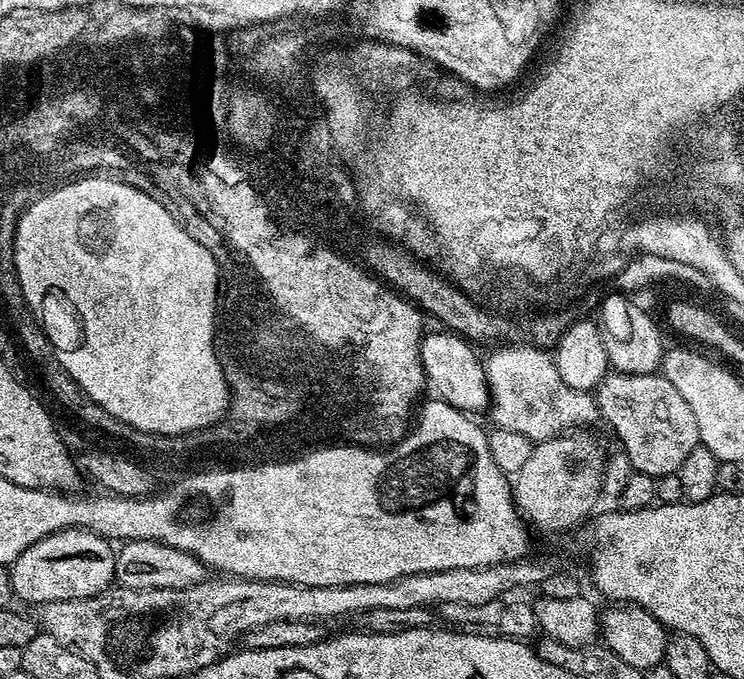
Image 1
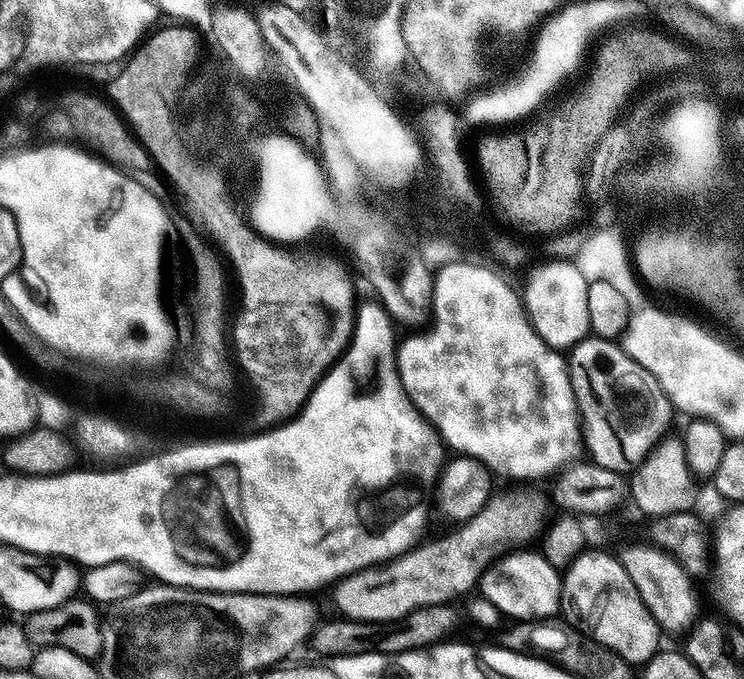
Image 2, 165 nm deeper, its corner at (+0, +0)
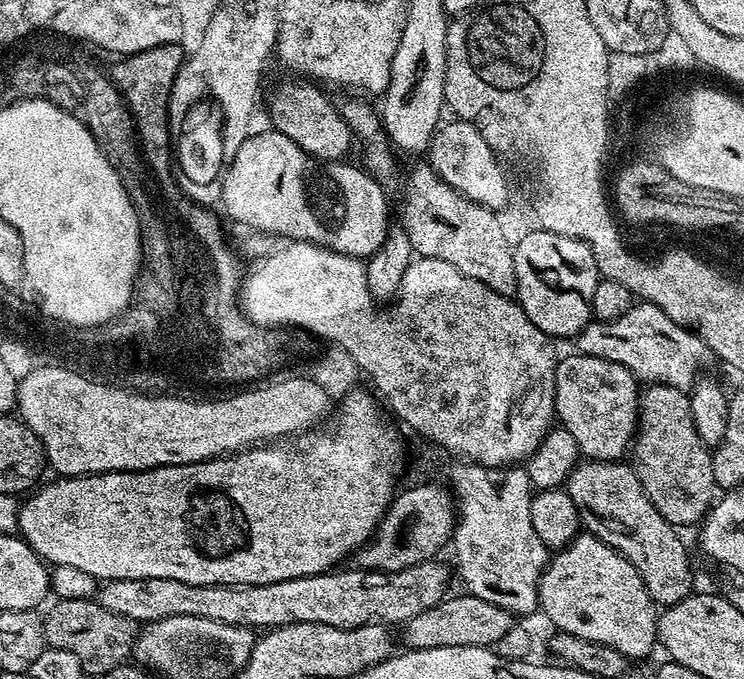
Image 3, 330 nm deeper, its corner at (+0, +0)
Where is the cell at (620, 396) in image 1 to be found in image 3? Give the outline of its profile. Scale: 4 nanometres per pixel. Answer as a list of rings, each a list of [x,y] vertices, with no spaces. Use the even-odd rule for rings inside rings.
[[[571,354],[559,361],[556,366],[556,410],[554,413],[555,419],[559,421],[563,428],[570,434],[574,434],[574,442],[578,442],[581,453],[589,461],[623,461],[624,455],[629,455],[630,449],[634,444],[634,437],[638,431],[638,421],[640,419],[640,394],[641,389],[636,388],[638,378],[626,366],[622,366],[618,362],[610,362],[606,358],[594,358],[593,356],[582,356],[579,354]]]

